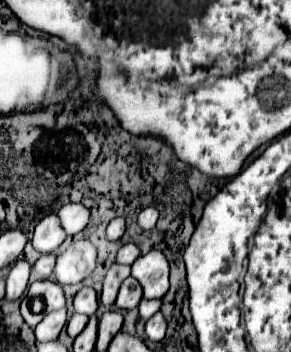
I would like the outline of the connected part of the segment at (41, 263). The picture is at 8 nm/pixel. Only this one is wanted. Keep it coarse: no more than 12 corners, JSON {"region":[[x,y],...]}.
{"region":[[55,253],[41,255],[33,265],[39,279],[49,279],[57,261]]}

